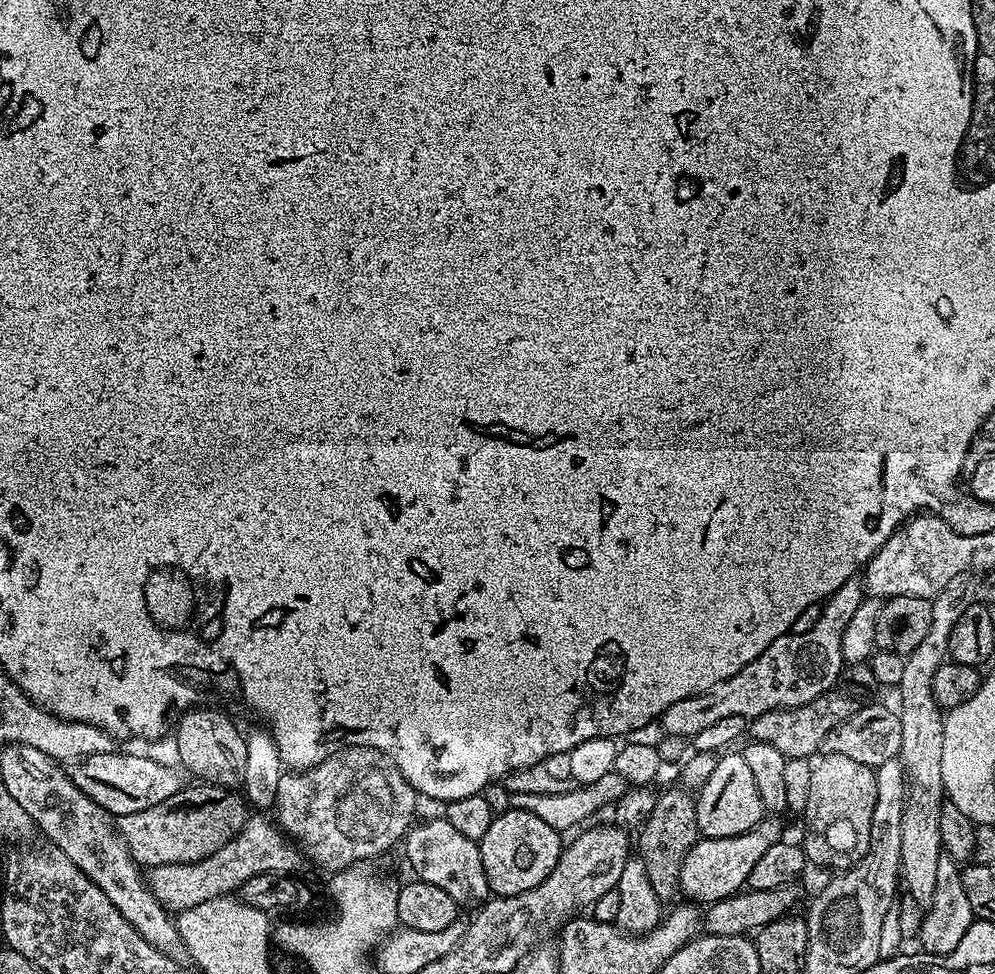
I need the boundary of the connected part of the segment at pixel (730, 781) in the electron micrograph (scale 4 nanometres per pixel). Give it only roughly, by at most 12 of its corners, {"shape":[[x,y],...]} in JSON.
{"shape":[[721,755],[696,796],[700,836],[746,834],[765,816],[754,774]]}

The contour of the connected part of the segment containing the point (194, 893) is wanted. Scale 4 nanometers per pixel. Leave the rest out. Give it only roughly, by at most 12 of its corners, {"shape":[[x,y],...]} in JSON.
{"shape":[[253,815],[197,864],[147,869],[147,886],[179,914],[227,897],[263,872],[295,873],[301,853]]}

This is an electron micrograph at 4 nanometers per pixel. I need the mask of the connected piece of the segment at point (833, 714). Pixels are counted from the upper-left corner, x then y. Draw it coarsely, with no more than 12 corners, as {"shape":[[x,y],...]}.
{"shape":[[829,690],[809,704],[755,717],[752,740],[808,758],[848,719]]}

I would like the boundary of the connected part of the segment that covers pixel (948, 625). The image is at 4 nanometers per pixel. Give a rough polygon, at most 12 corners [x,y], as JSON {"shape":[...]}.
{"shape":[[960,582],[932,600],[898,686],[899,877],[926,906],[938,878],[945,713],[932,693],[949,659]]}

